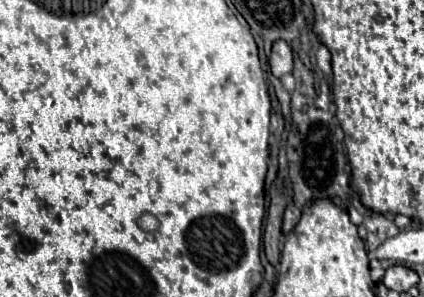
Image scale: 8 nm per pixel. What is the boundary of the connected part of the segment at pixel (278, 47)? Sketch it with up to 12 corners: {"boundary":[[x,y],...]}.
{"boundary":[[287,42],[273,44],[269,66],[281,78],[293,70],[293,52]]}

